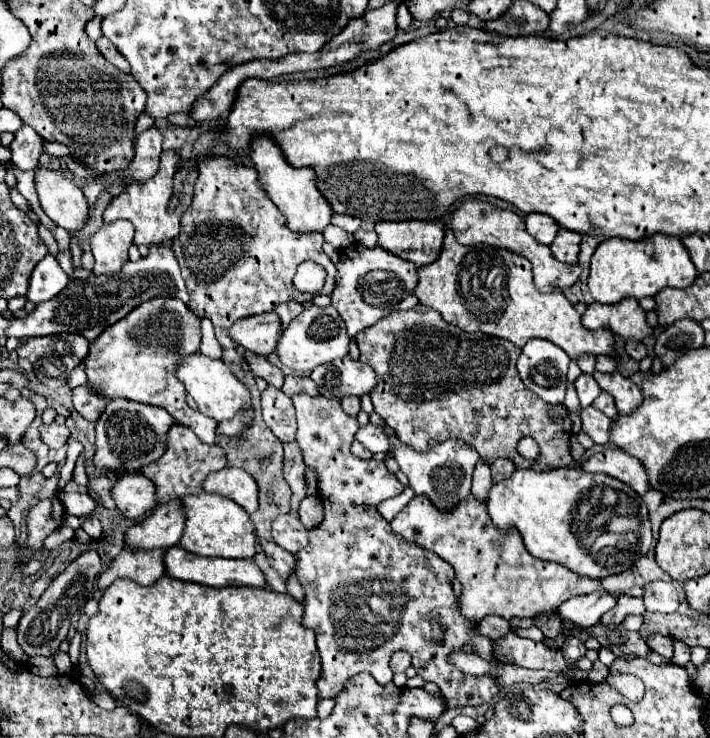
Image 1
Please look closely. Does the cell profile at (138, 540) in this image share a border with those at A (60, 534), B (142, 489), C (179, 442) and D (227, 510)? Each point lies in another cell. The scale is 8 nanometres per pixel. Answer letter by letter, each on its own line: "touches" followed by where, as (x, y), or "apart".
A: apart
B: touches (147, 516)
C: touches (170, 501)
D: touches (183, 522)

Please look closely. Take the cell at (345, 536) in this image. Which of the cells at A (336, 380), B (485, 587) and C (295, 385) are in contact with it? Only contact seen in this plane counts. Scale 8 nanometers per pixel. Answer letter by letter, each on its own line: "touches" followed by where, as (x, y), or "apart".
A: touches (329, 398)
B: touches (423, 548)
C: touches (306, 394)

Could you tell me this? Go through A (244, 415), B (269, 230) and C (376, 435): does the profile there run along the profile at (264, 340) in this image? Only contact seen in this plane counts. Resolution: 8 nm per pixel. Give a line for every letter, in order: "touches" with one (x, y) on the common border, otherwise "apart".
A: apart
B: touches (249, 316)
C: apart

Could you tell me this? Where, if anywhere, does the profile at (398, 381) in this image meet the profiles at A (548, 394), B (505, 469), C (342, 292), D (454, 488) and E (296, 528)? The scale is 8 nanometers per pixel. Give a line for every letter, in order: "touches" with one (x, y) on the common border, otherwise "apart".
A: touches (528, 387)
B: touches (506, 458)
C: touches (384, 317)
D: touches (439, 443)
E: apart

